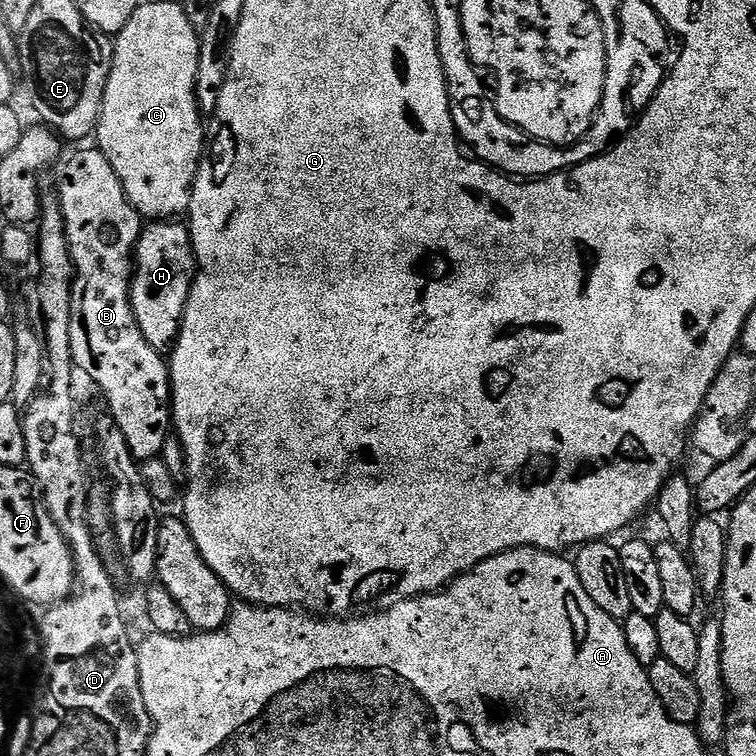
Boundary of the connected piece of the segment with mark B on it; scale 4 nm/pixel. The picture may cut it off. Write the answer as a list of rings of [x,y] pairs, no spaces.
[[[99,147],[84,148],[81,152],[76,152],[68,161],[63,161],[64,169],[60,172],[60,192],[58,191],[58,199],[60,201],[60,209],[64,215],[66,222],[66,230],[64,233],[68,236],[68,245],[70,246],[70,254],[72,255],[72,266],[75,272],[74,283],[72,286],[72,321],[70,322],[70,350],[72,351],[72,363],[77,369],[80,368],[100,387],[102,395],[108,399],[107,411],[115,416],[116,424],[122,426],[122,434],[126,434],[126,446],[130,446],[132,456],[138,462],[152,460],[161,455],[163,447],[173,431],[172,423],[172,377],[170,375],[170,364],[161,353],[154,350],[154,346],[150,346],[150,342],[146,342],[146,338],[142,334],[142,330],[136,325],[136,319],[132,313],[132,277],[134,275],[134,253],[136,243],[140,241],[140,233],[142,231],[142,217],[138,210],[134,210],[134,206],[126,198],[122,182],[118,178],[118,174],[114,174],[114,166],[110,166],[110,162],[106,158],[106,154],[101,152]]]

